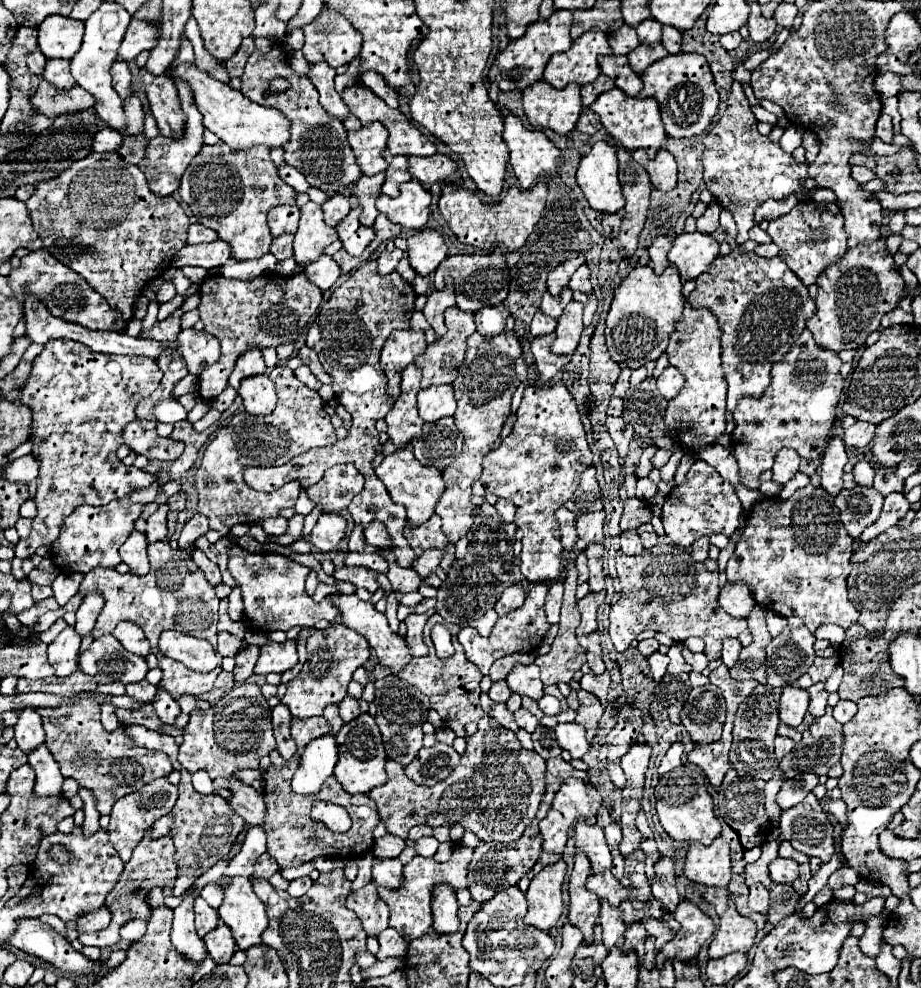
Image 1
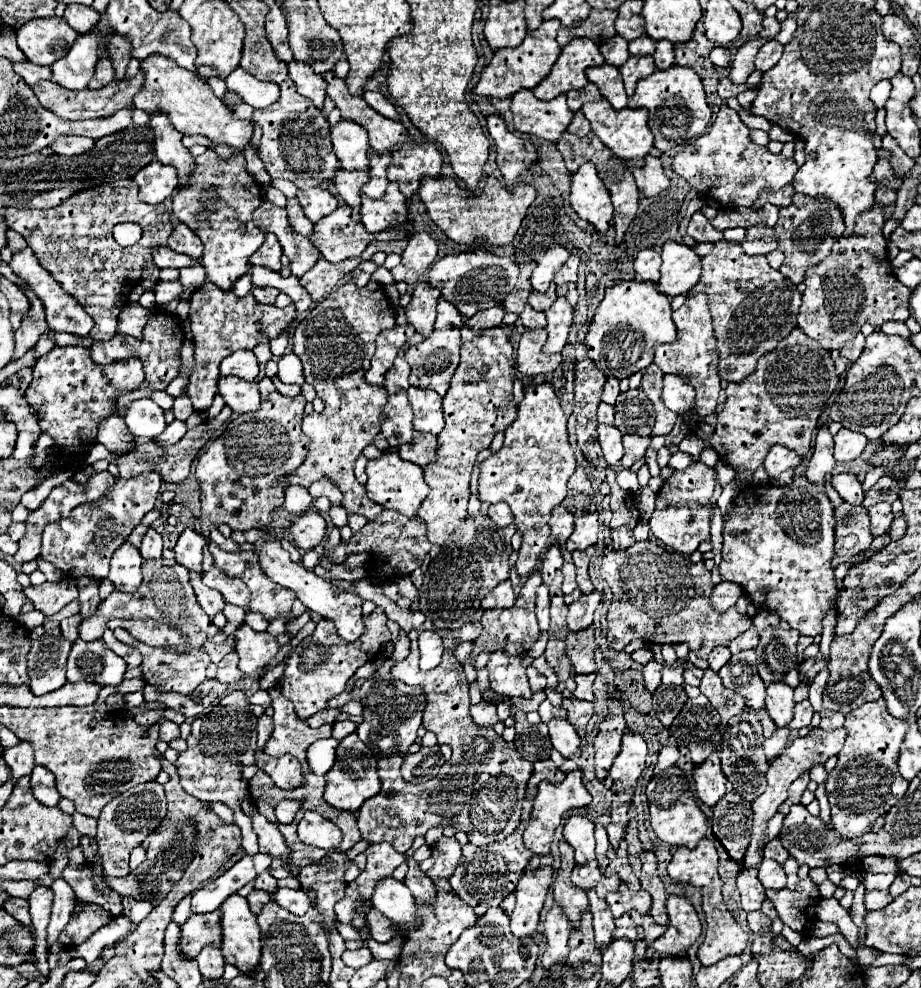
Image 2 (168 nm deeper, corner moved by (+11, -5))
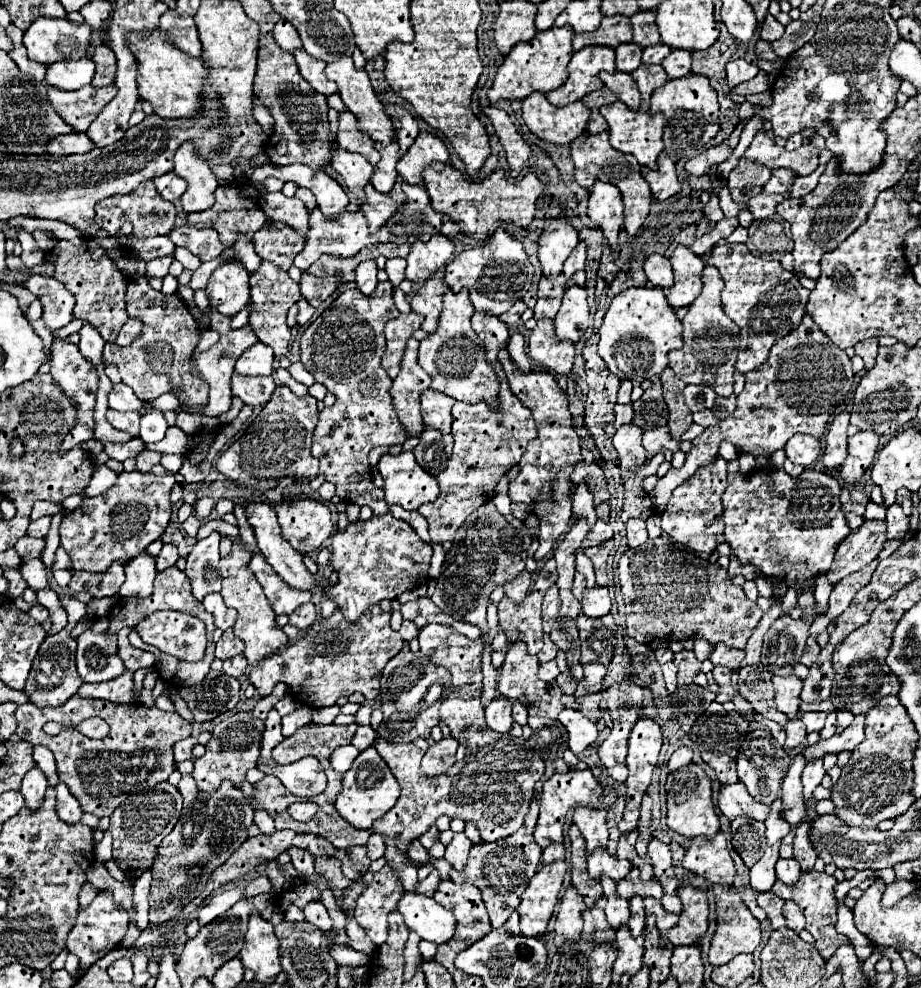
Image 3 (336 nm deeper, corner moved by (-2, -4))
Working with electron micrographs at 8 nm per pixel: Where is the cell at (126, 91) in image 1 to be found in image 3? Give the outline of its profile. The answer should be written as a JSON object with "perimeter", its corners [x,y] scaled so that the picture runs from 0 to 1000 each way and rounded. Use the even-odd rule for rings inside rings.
{"perimeter":[[[105,46],[101,54],[101,62],[105,64],[105,72],[101,78],[101,88],[114,88],[125,84],[125,72],[127,72],[127,60],[123,52],[116,46]]]}

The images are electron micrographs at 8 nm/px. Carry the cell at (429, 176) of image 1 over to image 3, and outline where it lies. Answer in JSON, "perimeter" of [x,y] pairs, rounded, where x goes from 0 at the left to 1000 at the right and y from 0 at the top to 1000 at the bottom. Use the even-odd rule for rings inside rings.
{"perimeter":[[[455,135],[451,145],[442,151],[442,155],[431,165],[433,179],[444,187],[459,187],[459,171],[468,165],[485,165],[488,153],[483,145],[468,137],[468,135]]]}

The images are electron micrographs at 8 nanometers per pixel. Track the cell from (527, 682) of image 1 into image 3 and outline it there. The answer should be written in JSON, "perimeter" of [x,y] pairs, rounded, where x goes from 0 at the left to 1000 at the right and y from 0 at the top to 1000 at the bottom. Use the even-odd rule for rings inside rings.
{"perimeter":[[[566,649],[555,651],[542,681],[540,697],[544,699],[546,705],[559,707],[572,714],[581,710],[592,710],[596,705],[594,691],[585,687],[583,675],[585,675],[585,669],[583,665],[572,661],[570,651]]]}

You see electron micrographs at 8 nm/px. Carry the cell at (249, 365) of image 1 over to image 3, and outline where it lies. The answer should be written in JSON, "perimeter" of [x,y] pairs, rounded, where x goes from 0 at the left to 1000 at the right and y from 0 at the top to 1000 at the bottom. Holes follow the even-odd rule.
{"perimeter":[[[277,347],[257,363],[255,378],[270,380],[270,382],[294,380],[296,378],[296,353],[292,353],[288,347]]]}

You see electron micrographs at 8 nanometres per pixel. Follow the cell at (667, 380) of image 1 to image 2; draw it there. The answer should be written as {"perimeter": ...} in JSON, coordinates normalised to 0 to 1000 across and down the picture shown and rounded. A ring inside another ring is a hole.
{"perimeter":[[[725,379],[721,383],[719,405],[727,415],[732,415],[734,419],[745,419],[754,413],[754,403],[756,403],[756,395],[738,381]]]}

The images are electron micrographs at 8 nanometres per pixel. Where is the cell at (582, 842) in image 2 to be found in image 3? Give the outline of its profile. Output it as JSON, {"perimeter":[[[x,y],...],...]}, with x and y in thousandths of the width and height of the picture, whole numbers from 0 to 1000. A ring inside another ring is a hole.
{"perimeter":[[[629,817],[624,819],[622,833],[629,837],[631,845],[637,853],[637,863],[644,863],[650,857],[659,855],[661,843],[659,843],[659,821],[657,819],[640,819]]]}

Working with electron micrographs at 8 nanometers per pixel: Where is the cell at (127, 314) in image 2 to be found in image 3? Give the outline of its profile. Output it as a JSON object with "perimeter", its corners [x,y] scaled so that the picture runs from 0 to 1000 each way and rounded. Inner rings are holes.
{"perimeter":[[[140,321],[140,325],[134,329],[134,333],[129,335],[129,341],[127,341],[127,349],[140,349],[144,343],[149,343],[149,339],[153,339],[153,331],[155,327],[149,323],[149,321]]]}

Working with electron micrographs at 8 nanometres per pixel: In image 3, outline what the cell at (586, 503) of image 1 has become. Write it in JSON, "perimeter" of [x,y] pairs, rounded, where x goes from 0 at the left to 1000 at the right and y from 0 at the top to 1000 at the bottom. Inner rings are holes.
{"perimeter":[[[646,469],[640,471],[640,477],[637,477],[637,481],[633,483],[633,487],[637,489],[637,493],[640,493],[640,497],[642,497],[646,511],[661,507],[663,501],[661,501],[661,497],[659,497],[659,487],[657,487],[655,475],[653,475],[650,471],[646,471]]]}

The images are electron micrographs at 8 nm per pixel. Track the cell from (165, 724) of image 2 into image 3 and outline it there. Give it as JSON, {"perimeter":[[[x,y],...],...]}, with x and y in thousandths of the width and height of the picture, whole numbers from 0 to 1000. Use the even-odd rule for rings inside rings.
{"perimeter":[[[203,746],[203,748],[197,748],[197,750],[192,750],[190,754],[188,754],[188,762],[190,762],[190,770],[192,772],[197,772],[197,770],[201,770],[201,768],[210,768],[210,764],[207,764],[207,758],[210,758],[210,754],[214,752],[214,746]]]}

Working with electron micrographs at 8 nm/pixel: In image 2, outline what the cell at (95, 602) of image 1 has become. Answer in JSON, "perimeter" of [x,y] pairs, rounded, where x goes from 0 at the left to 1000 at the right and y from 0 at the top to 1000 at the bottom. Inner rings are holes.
{"perimeter":[[[85,583],[83,585],[83,593],[85,593],[85,599],[87,599],[87,621],[91,626],[98,626],[102,623],[104,619],[104,613],[109,609],[109,603],[106,603],[106,595],[109,595],[109,587],[100,587],[98,583]]]}

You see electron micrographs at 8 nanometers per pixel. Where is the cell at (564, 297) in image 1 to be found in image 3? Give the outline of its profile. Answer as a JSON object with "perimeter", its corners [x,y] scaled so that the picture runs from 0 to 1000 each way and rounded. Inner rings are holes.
{"perimeter":[[[611,276],[602,282],[587,280],[587,284],[585,284],[585,301],[605,301],[605,303],[609,303],[611,297],[613,297],[613,285],[615,282]]]}

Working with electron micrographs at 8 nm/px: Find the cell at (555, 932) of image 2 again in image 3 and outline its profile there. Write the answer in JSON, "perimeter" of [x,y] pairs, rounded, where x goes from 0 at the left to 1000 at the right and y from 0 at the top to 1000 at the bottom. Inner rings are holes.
{"perimeter":[[[618,898],[609,910],[603,930],[603,959],[609,959],[616,952],[629,952],[629,944],[633,938],[633,918],[633,908],[626,904],[624,898]]]}

